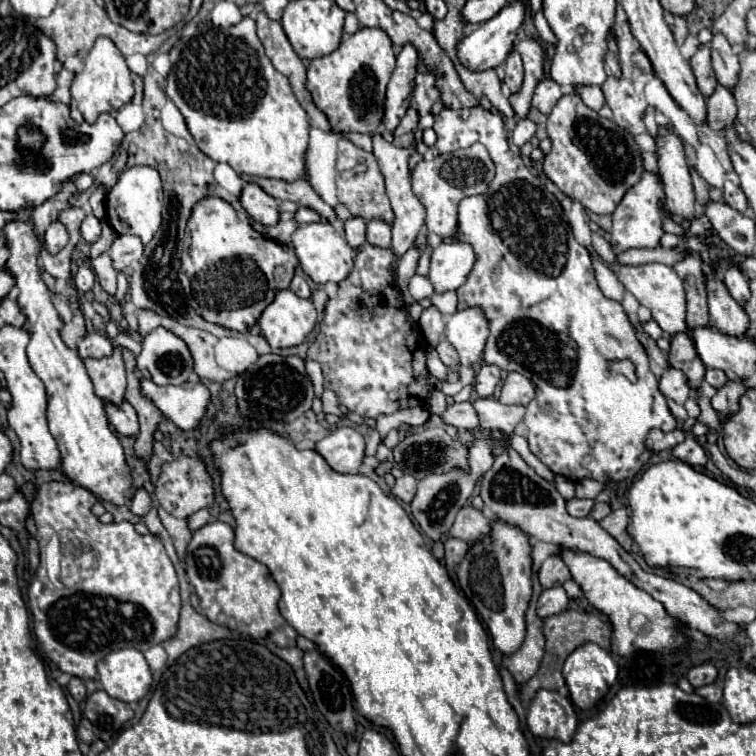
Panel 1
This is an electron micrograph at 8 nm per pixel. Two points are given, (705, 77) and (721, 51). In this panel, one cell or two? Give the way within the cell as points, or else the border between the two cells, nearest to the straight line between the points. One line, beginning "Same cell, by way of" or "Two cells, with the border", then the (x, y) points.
Two cells, with the border (709, 44), (711, 49), (711, 64), (713, 65), (714, 73), (719, 84)

